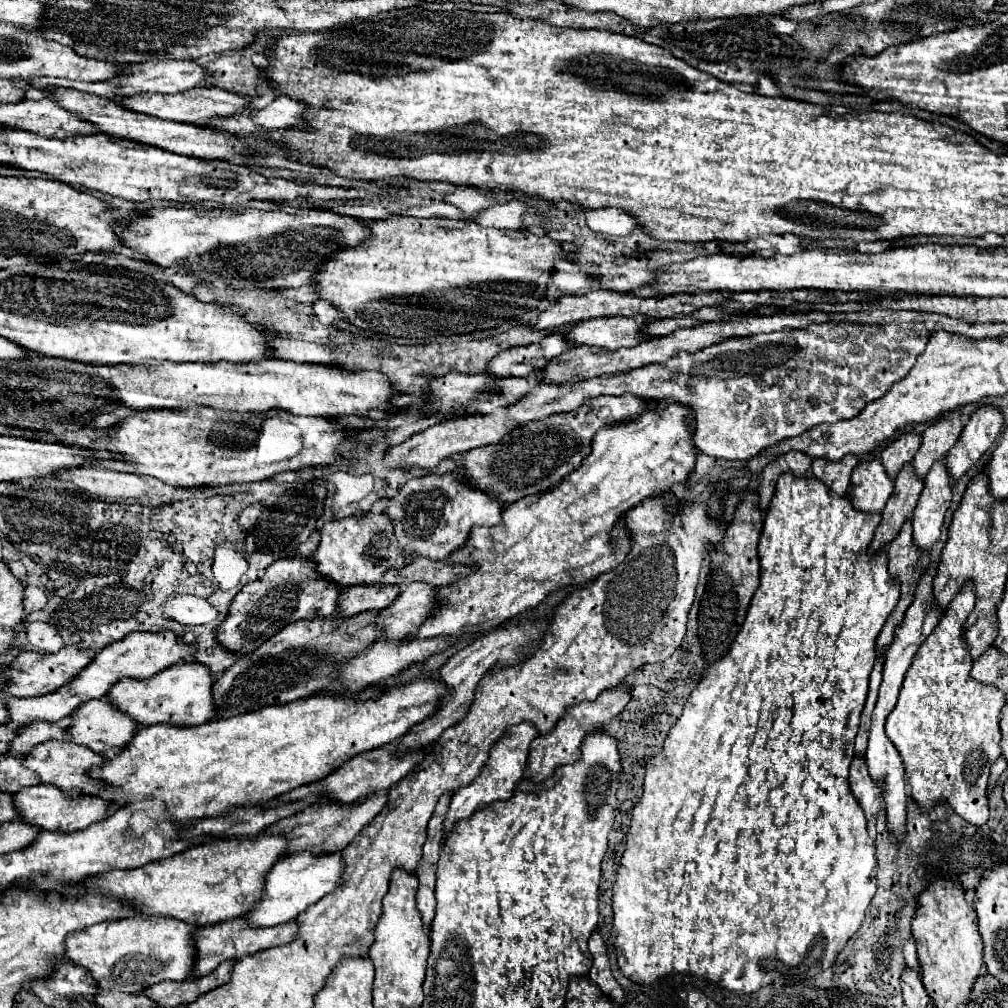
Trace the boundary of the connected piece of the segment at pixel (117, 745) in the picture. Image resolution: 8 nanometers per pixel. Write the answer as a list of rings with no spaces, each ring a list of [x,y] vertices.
[[[90,700],[78,706],[72,712],[72,724],[68,726],[74,744],[86,746],[100,756],[122,750],[136,730],[138,726],[134,726],[126,714],[118,714],[106,700]]]

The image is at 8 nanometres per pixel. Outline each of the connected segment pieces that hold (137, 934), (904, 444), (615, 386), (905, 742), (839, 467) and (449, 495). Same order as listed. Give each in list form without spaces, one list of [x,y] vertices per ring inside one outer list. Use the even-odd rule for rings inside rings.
[[[140,918],[102,922],[68,934],[64,956],[86,968],[104,992],[140,992],[144,986],[190,976],[194,968],[192,932],[196,928],[194,924],[174,922],[174,918],[158,918],[158,922],[142,922]]]
[[[902,432],[894,442],[890,442],[882,450],[882,464],[886,468],[886,474],[890,480],[896,478],[896,474],[902,470],[906,462],[914,460],[914,454],[918,452],[920,436],[916,432]]]
[[[824,322],[800,330],[738,336],[626,374],[600,376],[566,386],[536,386],[510,406],[506,416],[524,424],[556,412],[570,412],[586,398],[602,394],[634,394],[646,400],[670,396],[686,402],[696,412],[694,442],[700,452],[746,462],[784,438],[800,436],[818,424],[832,424],[860,414],[866,404],[882,398],[894,382],[910,372],[930,334],[922,322]]]
[[[966,582],[960,588],[960,592],[954,596],[954,600],[948,604],[938,626],[926,638],[910,670],[906,672],[898,704],[886,720],[886,734],[892,740],[892,744],[898,748],[904,760],[904,766],[910,772],[910,794],[916,802],[922,802],[922,806],[930,806],[934,800],[936,802],[948,800],[950,806],[956,810],[956,814],[970,824],[980,827],[988,820],[986,786],[988,786],[990,766],[1002,754],[1002,748],[1000,748],[1002,734],[1000,734],[998,718],[1006,702],[1004,702],[1002,690],[976,682],[970,676],[972,658],[962,638],[962,624],[972,612],[974,602],[976,602],[974,584]]]
[[[846,454],[838,462],[828,462],[824,458],[816,458],[812,462],[812,474],[814,474],[814,478],[822,480],[830,490],[844,496],[850,486],[852,468],[856,464],[858,464],[858,456],[854,456],[854,454]]]
[[[450,472],[438,476],[422,476],[412,478],[404,486],[400,486],[398,494],[390,498],[388,514],[390,524],[394,526],[394,534],[398,538],[398,550],[412,558],[428,558],[428,560],[444,560],[454,550],[458,550],[466,538],[470,536],[474,526],[494,526],[500,522],[502,502],[482,494],[456,480]]]

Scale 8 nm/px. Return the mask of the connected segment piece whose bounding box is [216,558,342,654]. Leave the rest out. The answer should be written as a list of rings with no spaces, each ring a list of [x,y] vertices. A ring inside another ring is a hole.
[[[280,558],[264,576],[256,582],[246,584],[232,600],[228,616],[220,626],[216,626],[218,644],[234,654],[250,654],[262,642],[270,640],[282,626],[288,626],[298,620],[312,618],[330,618],[338,610],[338,586],[326,582],[320,574],[314,574],[314,566],[304,558]]]

